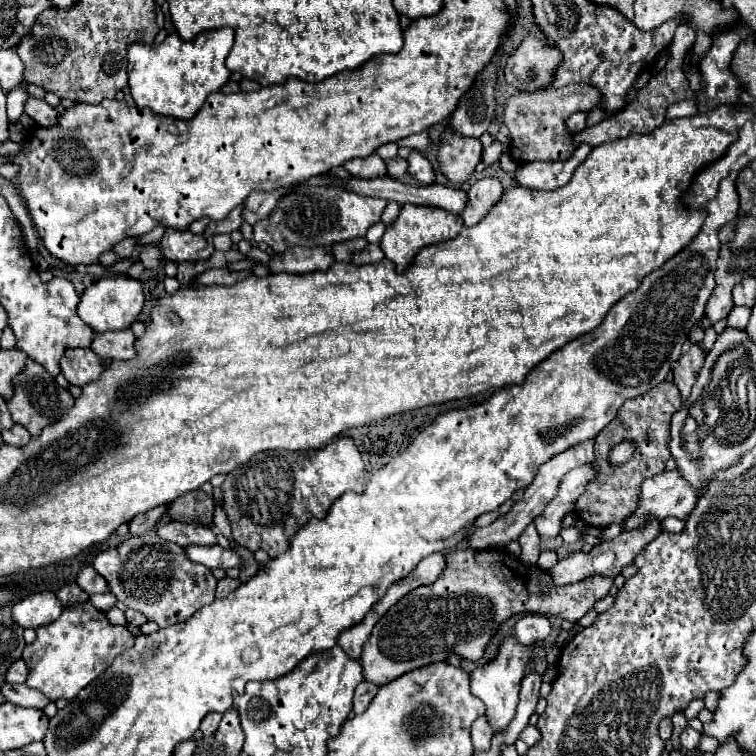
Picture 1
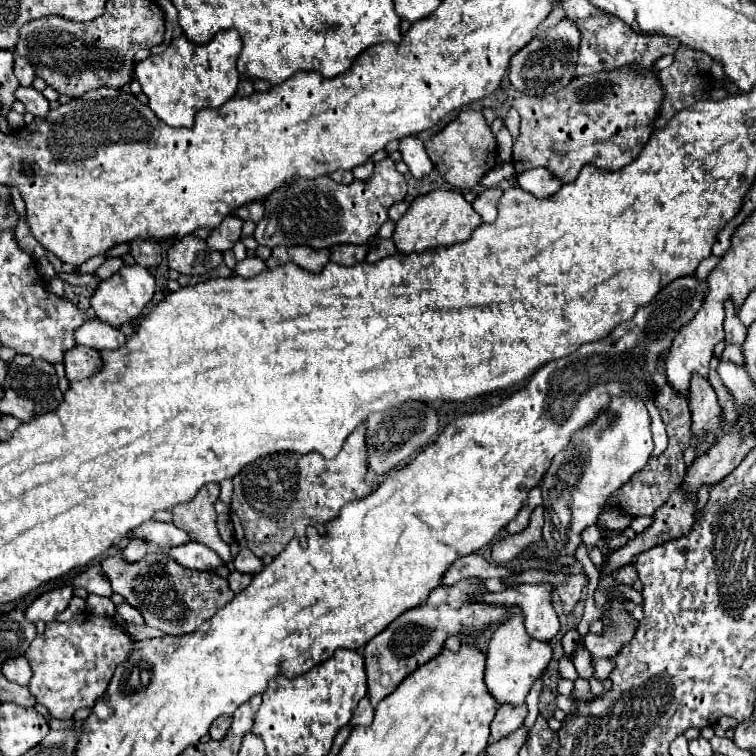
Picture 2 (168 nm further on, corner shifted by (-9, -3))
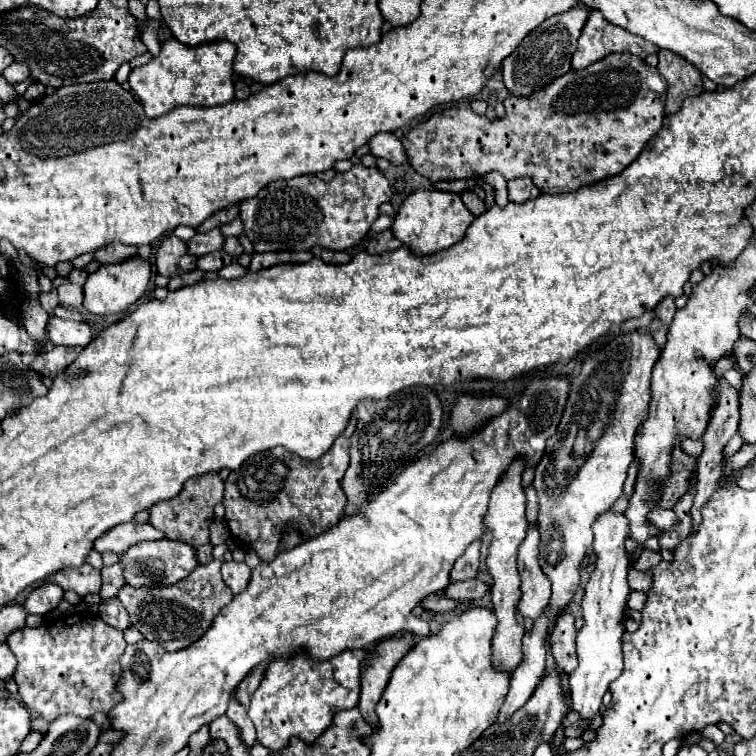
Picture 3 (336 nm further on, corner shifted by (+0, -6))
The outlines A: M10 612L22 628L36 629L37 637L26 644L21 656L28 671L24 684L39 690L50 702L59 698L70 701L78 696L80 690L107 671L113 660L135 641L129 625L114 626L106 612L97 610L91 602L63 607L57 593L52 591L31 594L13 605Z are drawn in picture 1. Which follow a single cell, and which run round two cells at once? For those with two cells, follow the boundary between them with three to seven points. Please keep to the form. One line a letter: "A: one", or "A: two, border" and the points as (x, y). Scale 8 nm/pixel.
A: two, border (64, 607), (54, 619), (35, 628)

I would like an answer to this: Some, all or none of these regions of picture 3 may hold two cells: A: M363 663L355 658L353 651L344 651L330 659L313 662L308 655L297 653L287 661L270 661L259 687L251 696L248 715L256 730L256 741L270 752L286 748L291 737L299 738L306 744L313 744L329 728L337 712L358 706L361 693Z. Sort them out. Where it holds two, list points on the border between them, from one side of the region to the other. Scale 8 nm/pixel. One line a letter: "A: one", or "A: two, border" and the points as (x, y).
A: one

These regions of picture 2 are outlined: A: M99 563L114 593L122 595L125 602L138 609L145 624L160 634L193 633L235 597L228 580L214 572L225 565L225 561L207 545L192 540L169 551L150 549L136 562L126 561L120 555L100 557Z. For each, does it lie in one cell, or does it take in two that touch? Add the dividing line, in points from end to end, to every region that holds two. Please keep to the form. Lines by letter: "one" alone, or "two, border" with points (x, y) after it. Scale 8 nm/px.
A: two, border (168, 551), (168, 554), (173, 559), (185, 567), (195, 570), (213, 571)

